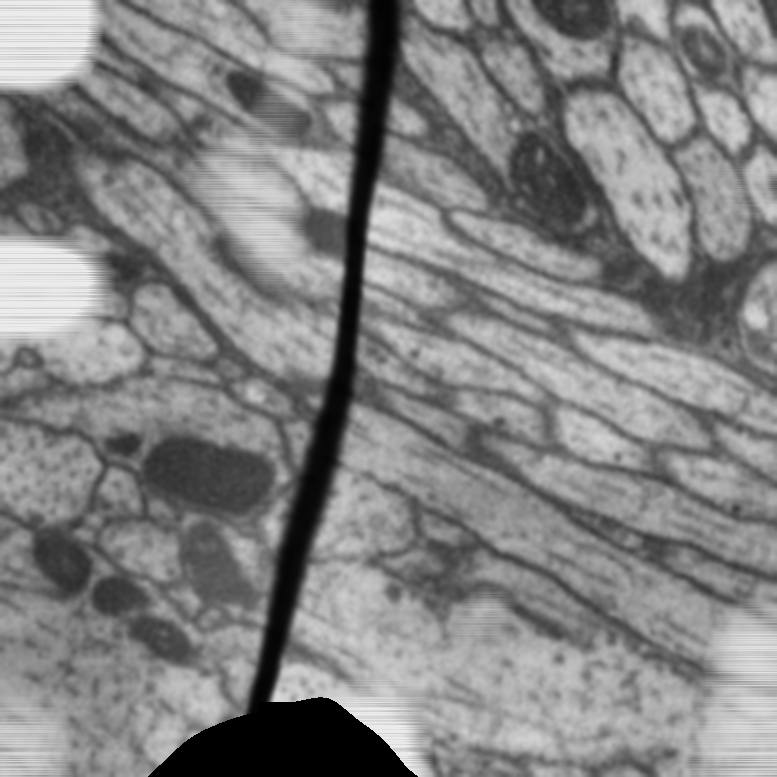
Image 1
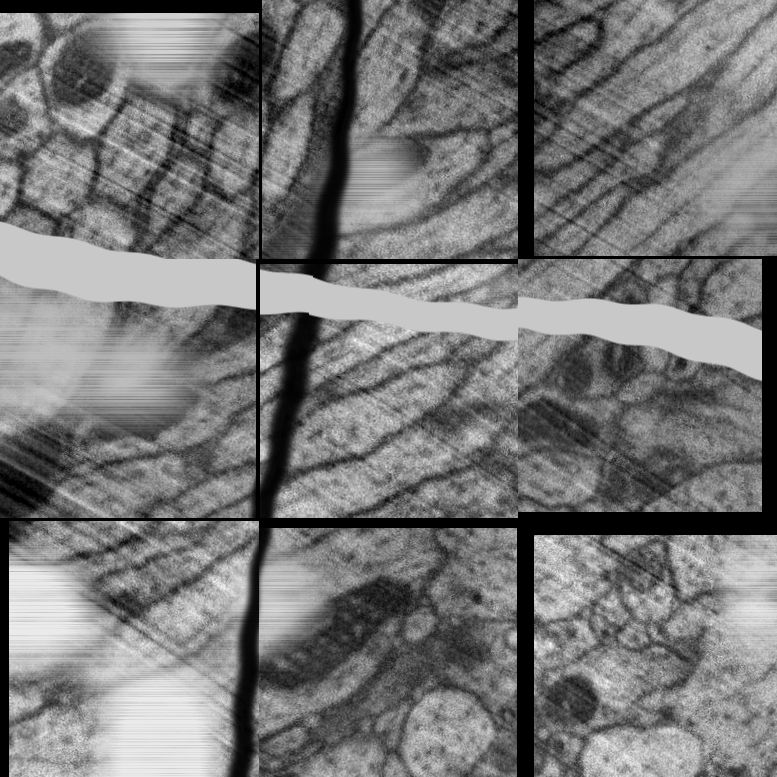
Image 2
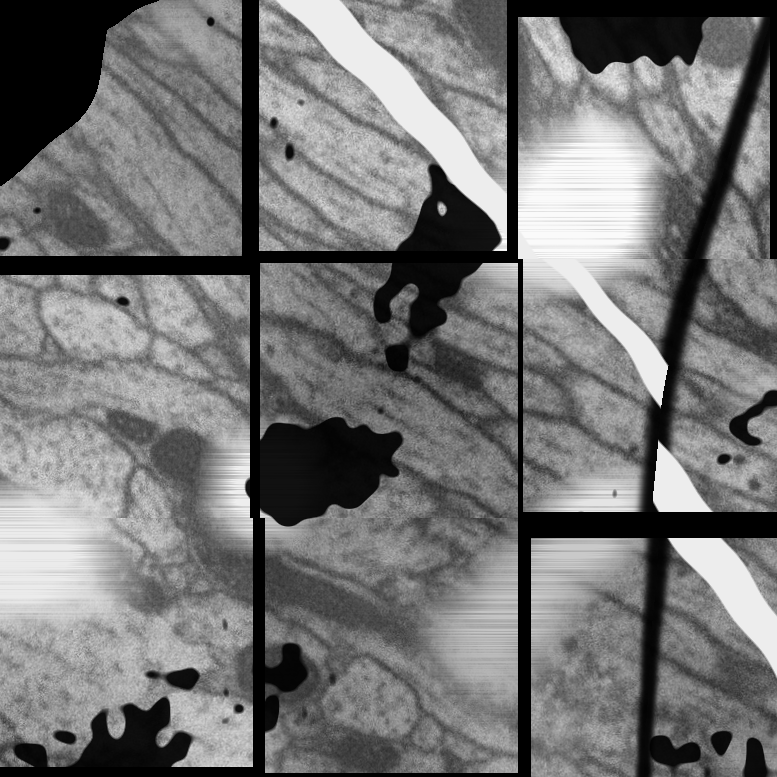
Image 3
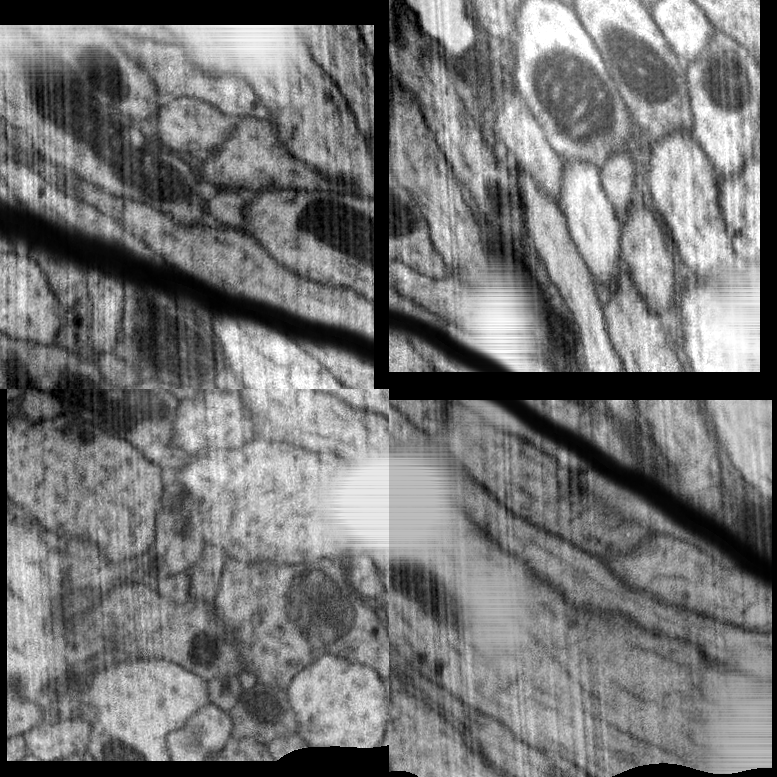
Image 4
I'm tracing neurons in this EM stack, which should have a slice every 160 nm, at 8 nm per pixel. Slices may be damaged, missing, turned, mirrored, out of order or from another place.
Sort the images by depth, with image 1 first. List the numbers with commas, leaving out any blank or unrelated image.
1, 3, 2, 4

